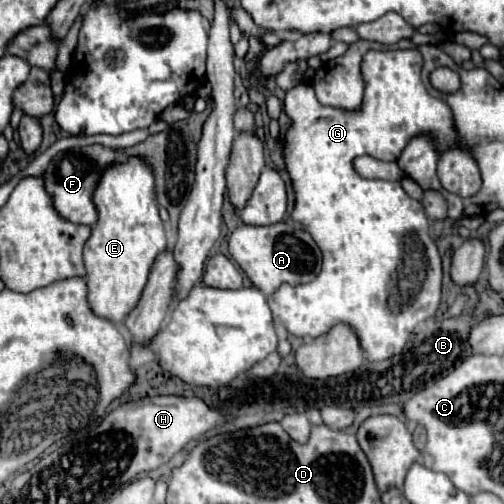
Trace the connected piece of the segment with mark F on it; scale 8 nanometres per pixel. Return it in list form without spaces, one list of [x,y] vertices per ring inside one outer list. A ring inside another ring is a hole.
[[[95,144],[95,146],[83,146],[83,148],[73,148],[73,150],[65,150],[61,154],[57,154],[45,174],[43,174],[43,180],[45,180],[45,190],[47,194],[51,196],[51,202],[53,202],[53,208],[57,210],[57,214],[73,224],[87,224],[87,226],[93,226],[95,220],[97,220],[97,212],[95,212],[95,206],[93,206],[93,190],[95,190],[95,184],[101,176],[101,172],[111,164],[115,162],[115,152],[113,150],[105,150],[103,146]]]

